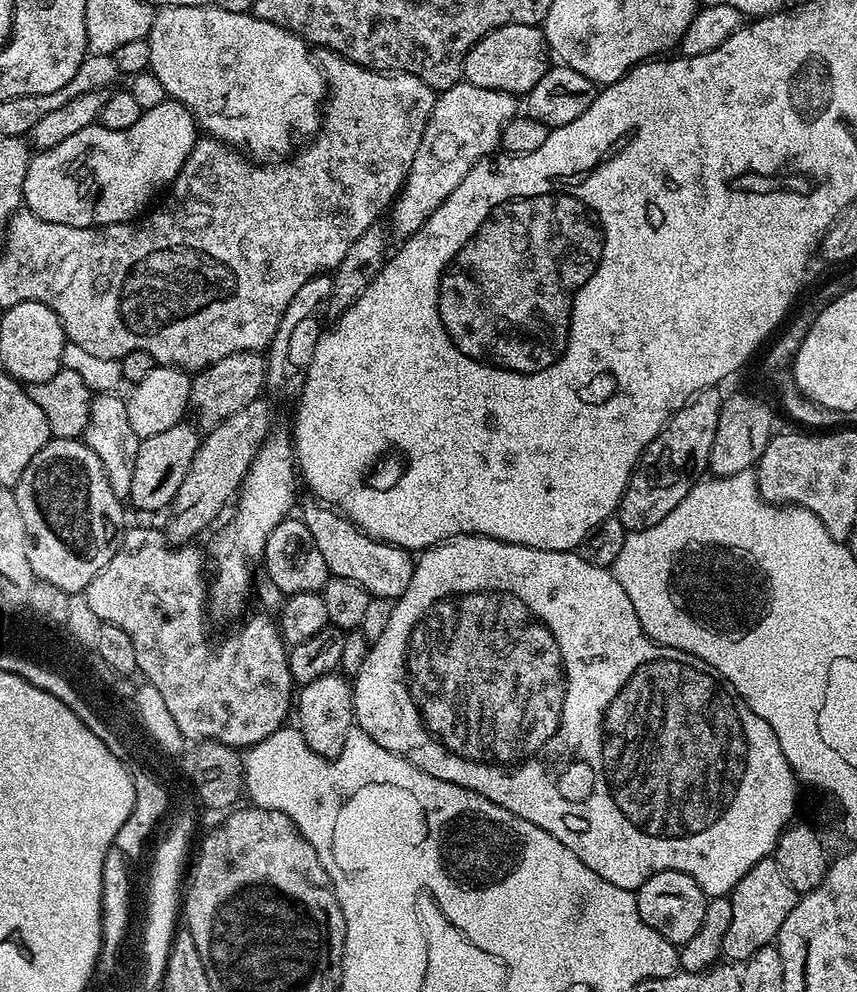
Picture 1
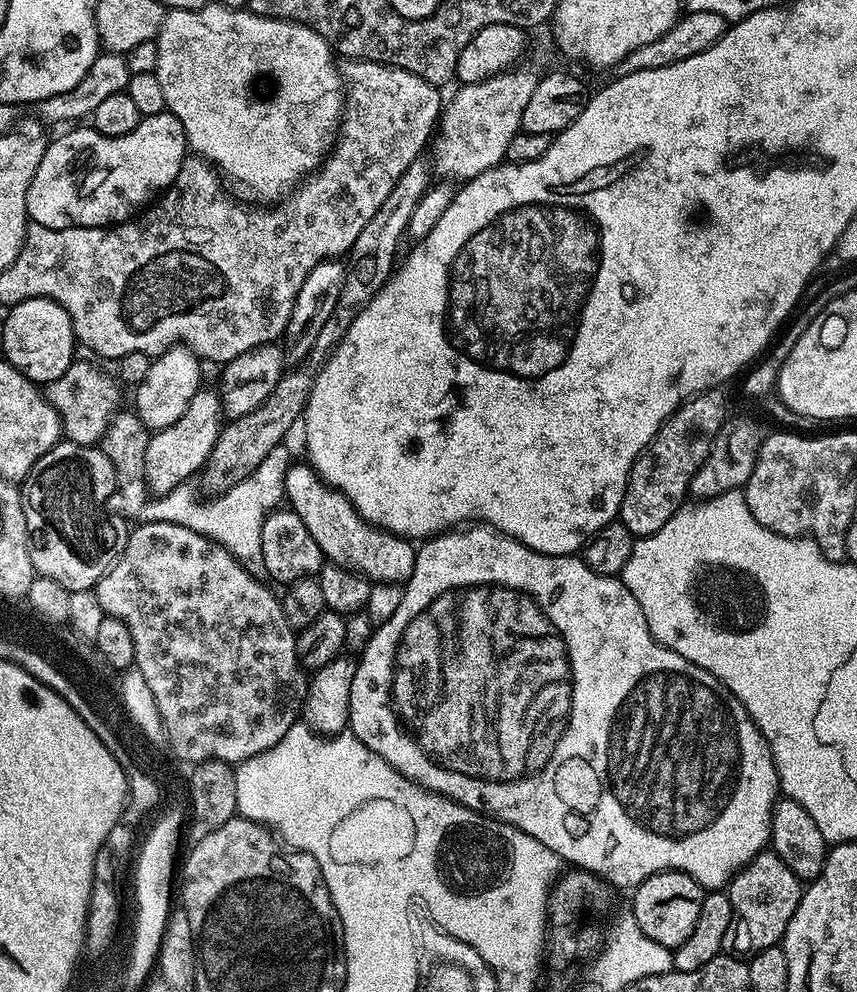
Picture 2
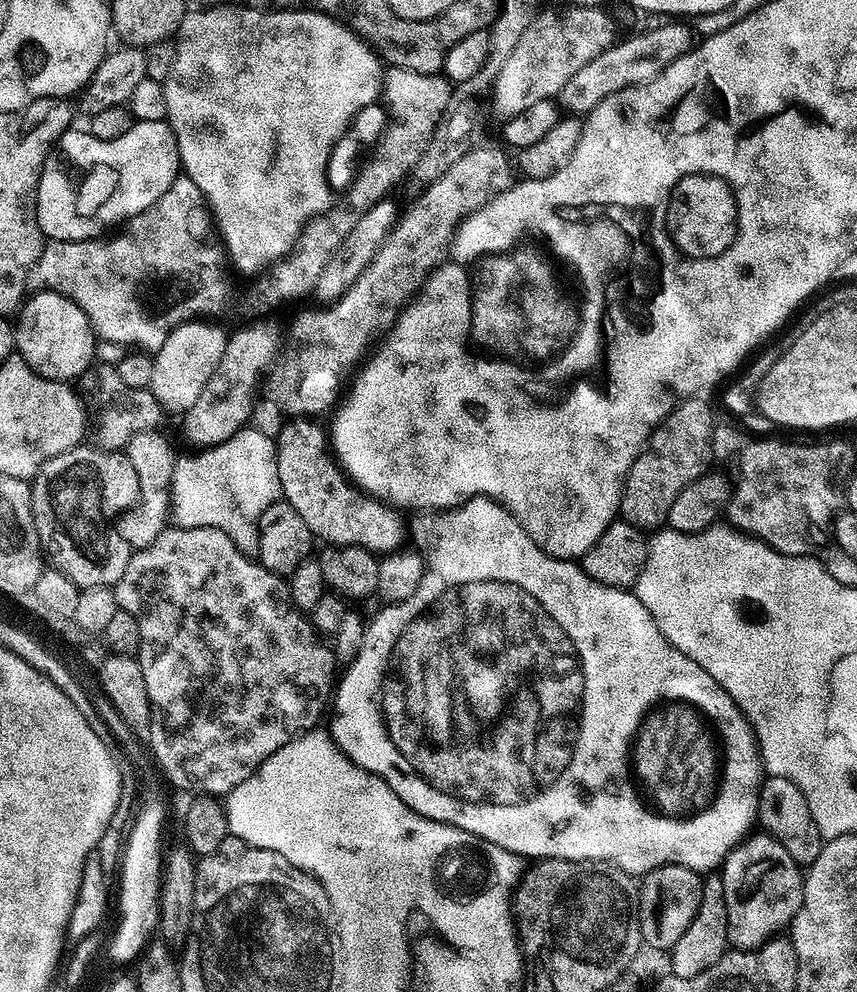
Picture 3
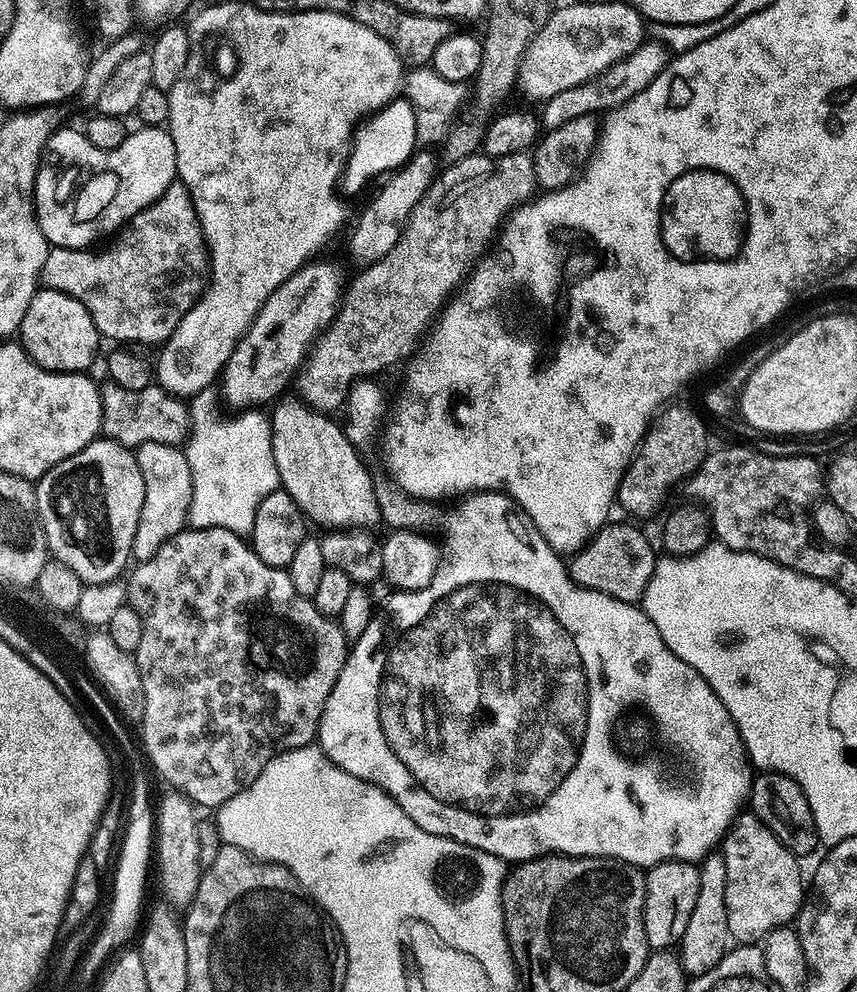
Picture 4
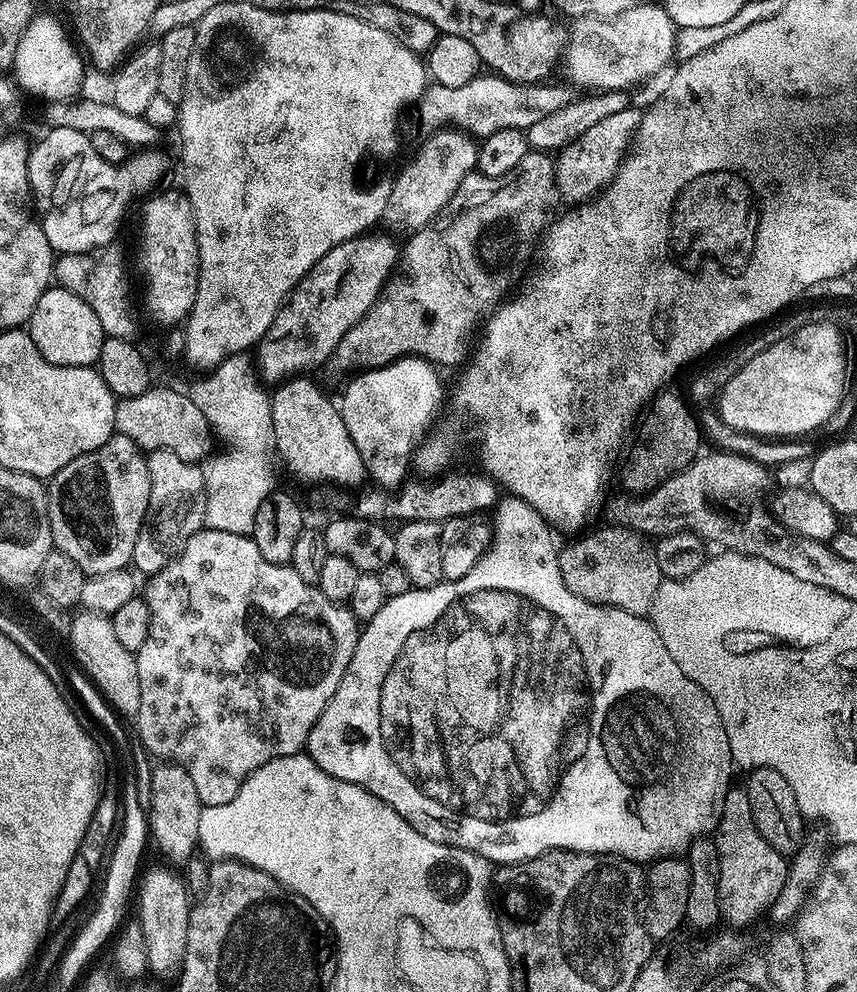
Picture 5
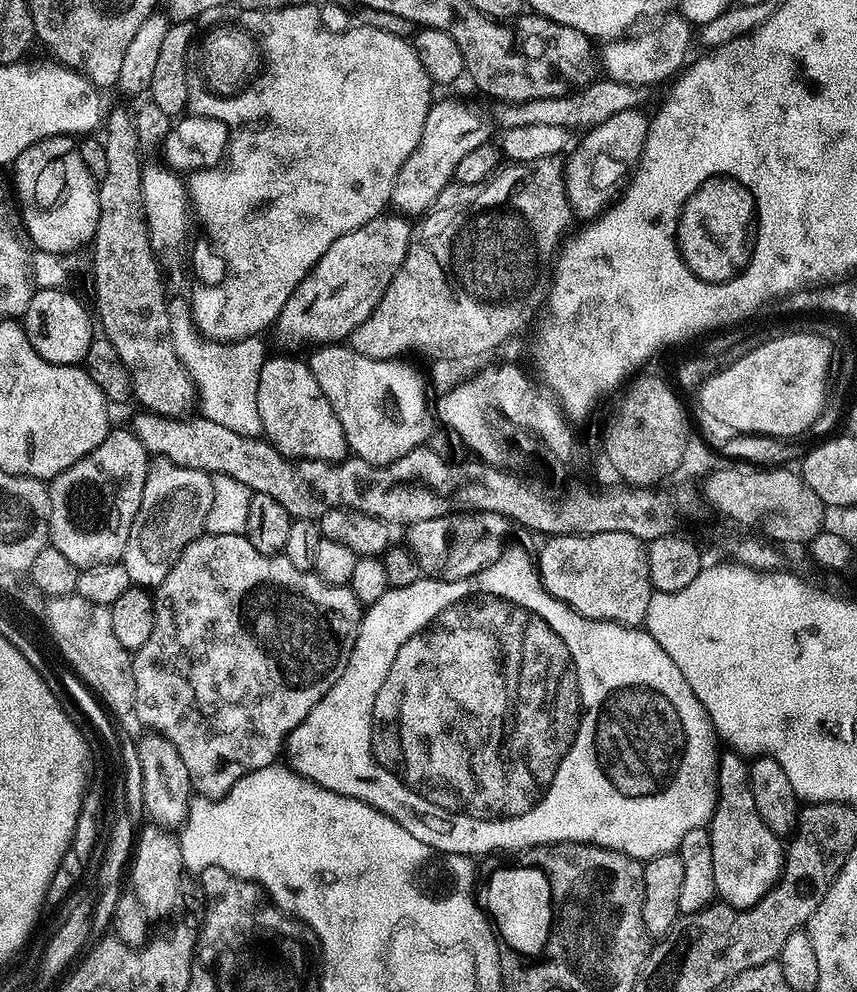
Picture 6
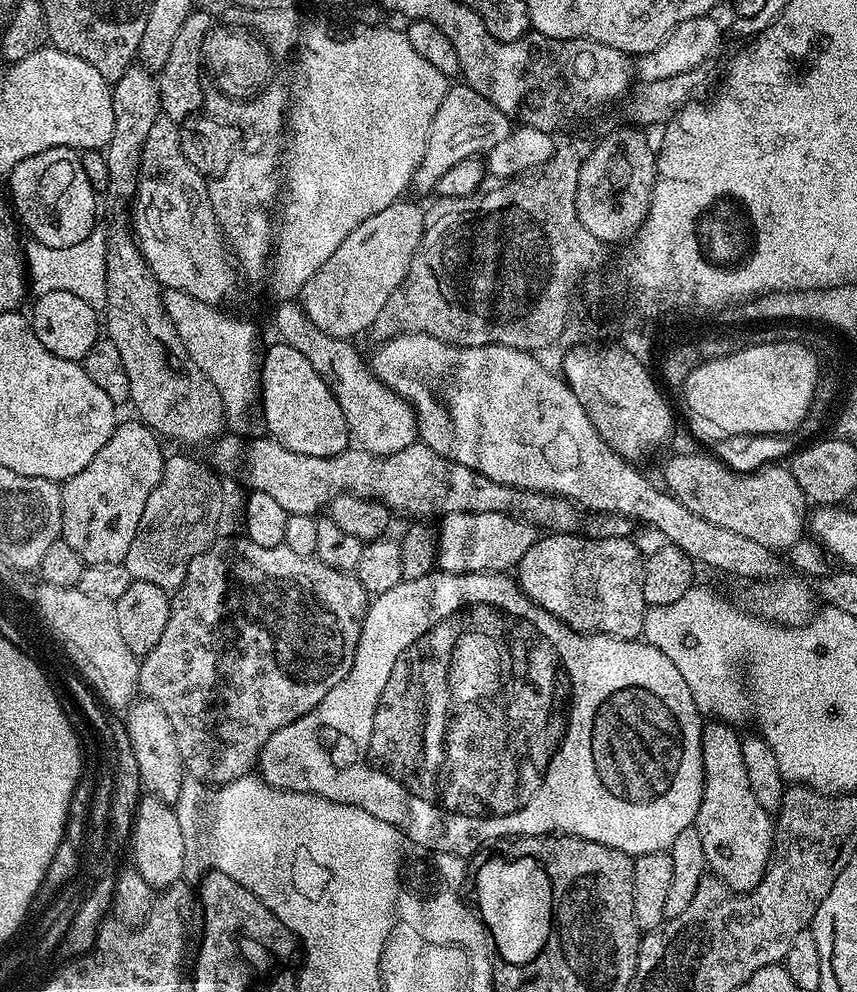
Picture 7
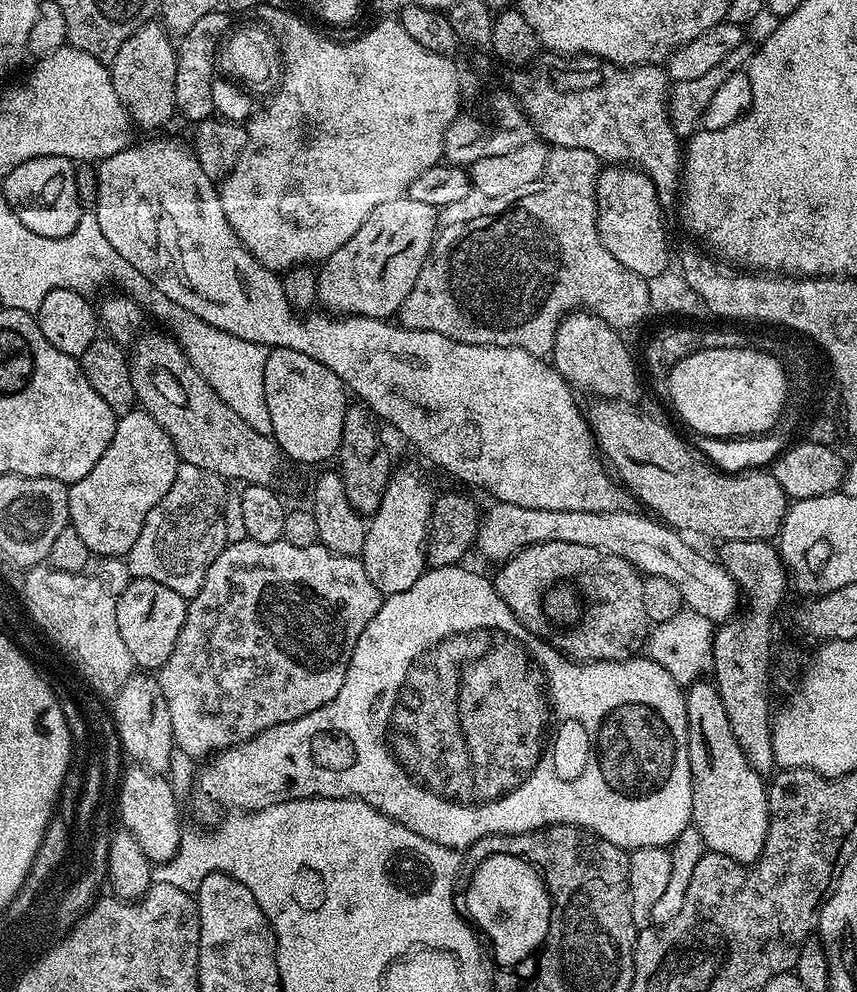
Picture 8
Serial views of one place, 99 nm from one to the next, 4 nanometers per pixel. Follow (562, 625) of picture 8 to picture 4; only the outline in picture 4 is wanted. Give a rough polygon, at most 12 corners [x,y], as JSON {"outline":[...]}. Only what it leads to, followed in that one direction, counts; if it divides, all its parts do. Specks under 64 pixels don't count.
{"outline":[[609,522],[571,557],[583,588],[636,604],[658,552]]}

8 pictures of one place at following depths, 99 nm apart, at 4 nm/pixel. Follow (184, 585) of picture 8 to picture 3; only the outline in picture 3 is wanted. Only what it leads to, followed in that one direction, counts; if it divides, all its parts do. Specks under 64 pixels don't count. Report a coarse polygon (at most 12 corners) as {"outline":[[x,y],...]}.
{"outline":[[163,431],[128,439],[140,496],[115,521],[134,550],[148,546],[170,516],[174,456]]}

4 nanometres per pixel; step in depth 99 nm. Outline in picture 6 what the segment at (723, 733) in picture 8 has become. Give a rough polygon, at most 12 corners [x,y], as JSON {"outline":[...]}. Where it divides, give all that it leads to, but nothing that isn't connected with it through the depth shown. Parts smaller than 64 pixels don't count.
{"outline":[[724,750],[707,825],[714,886],[737,910],[780,879],[781,837],[754,806],[749,761]]}

